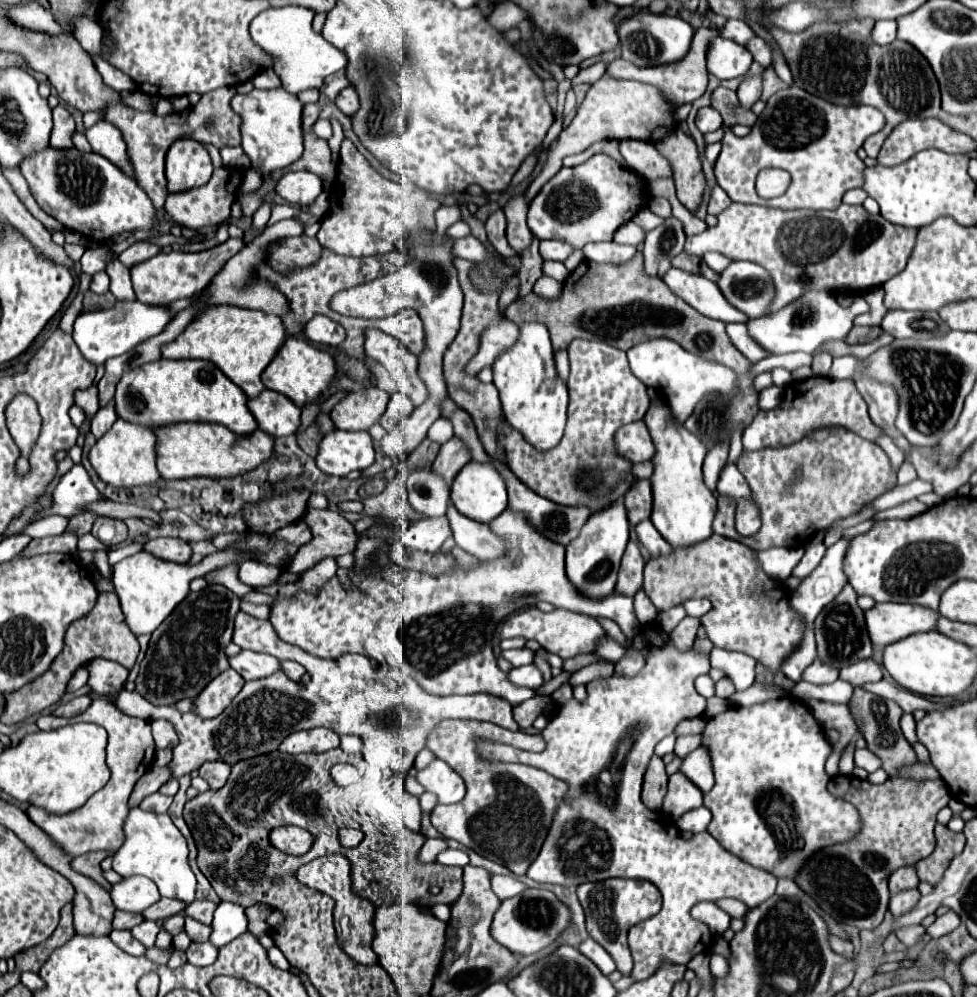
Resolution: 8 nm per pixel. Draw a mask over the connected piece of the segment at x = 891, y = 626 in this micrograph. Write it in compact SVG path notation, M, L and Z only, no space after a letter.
M877 603L865 613L873 647L887 647L909 635L935 631L939 611L911 603Z

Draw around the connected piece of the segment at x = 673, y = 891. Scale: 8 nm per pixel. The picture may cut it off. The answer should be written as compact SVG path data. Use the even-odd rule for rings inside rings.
M659 625L645 627L643 635L653 647L659 649L659 653L647 659L647 665L641 669L637 677L625 679L625 677L613 675L609 679L591 681L587 685L585 701L577 701L573 697L567 703L559 705L557 713L551 717L551 721L541 733L547 743L545 751L541 753L523 751L509 745L489 743L489 741L479 743L481 755L487 757L489 761L527 763L527 765L545 769L547 773L551 773L553 777L569 785L565 799L555 809L555 817L543 841L543 847L537 859L527 869L527 877L539 883L557 883L565 887L581 885L587 881L603 881L607 877L629 877L629 879L651 881L661 891L661 911L655 917L641 921L639 925L633 925L629 931L629 947L635 961L631 977L635 977L635 981L643 981L651 977L665 961L687 965L697 953L705 951L705 947L711 949L709 945L713 945L713 935L709 927L701 921L695 921L689 913L695 903L733 897L753 909L761 905L763 901L767 901L777 887L775 875L763 869L751 867L743 859L725 851L725 847L721 847L707 831L693 835L693 839L689 841L681 839L681 833L675 827L675 823L671 827L663 827L663 819L659 819L659 813L647 809L645 803L641 801L641 781L655 745L665 737L665 733L671 733L679 721L699 717L705 711L705 697L701 697L695 691L693 681L699 675L709 673L711 669L709 657L697 653L695 649L687 653L675 649L673 643L669 641L669 635ZM625 737L631 739L631 747L619 761L617 751L619 751L619 745L625 741ZM613 769L615 769L615 785L613 781L609 781L609 777L613 775Z

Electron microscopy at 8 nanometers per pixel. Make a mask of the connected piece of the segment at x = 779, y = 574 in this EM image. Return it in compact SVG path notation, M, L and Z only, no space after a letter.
M771 547L765 551L755 553L763 571L777 581L785 581L791 571L795 569L795 565L801 561L803 549L787 549L787 547Z

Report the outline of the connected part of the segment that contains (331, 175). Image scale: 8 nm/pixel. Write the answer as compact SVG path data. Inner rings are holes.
M305 133L305 151L301 155L299 161L295 161L289 169L281 169L277 173L273 173L271 177L275 179L275 183L287 173L287 171L313 171L317 173L324 181L329 181L331 184L335 182L337 176L337 165L331 161L331 149L329 143L321 137L317 137L315 133Z

